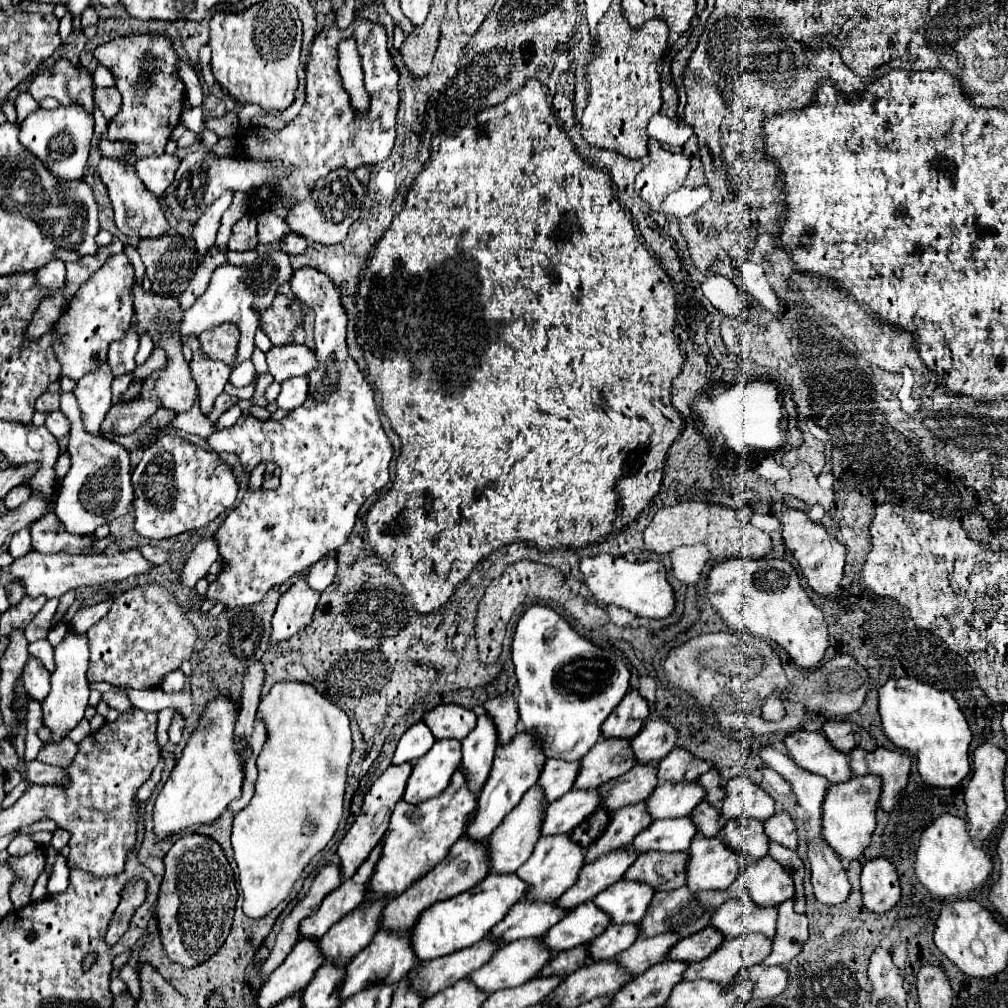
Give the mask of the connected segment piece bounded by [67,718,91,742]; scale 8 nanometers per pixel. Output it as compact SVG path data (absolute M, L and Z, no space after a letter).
M83 718L81 720L81 724L77 724L75 726L75 730L71 732L71 734L67 734L73 742L81 742L85 736L89 736L91 734L91 726L89 726L89 720L87 718Z

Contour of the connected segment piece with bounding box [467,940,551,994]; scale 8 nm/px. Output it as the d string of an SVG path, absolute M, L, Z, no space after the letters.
M539 940L507 944L507 948L499 948L487 964L471 972L467 978L485 994L521 986L539 972L543 960L551 960L551 956L547 956L547 952L539 952L535 944L539 944Z

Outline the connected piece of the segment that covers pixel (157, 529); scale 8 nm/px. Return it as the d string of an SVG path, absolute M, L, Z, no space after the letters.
M161 434L145 448L131 482L135 490L135 530L155 540L203 528L219 514L235 508L239 492L237 474L215 452L207 452L177 434Z

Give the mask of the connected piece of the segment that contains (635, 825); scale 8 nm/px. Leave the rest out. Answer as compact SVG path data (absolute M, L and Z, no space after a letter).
M645 802L621 808L611 816L605 832L585 850L585 864L601 858L603 854L623 848L623 844L629 844L637 836L637 832L651 824L651 816L647 816L643 804Z

